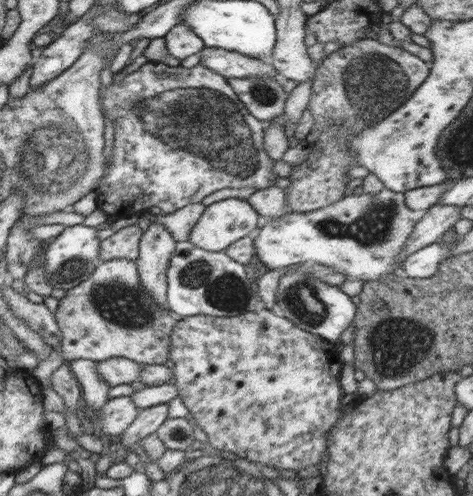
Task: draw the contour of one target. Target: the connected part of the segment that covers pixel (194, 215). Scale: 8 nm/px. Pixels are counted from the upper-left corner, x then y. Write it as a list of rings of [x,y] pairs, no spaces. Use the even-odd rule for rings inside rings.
[[[192,203],[184,206],[180,210],[174,211],[171,216],[162,213],[155,215],[150,212],[147,212],[144,216],[169,229],[174,240],[178,242],[188,240],[192,227],[198,222],[204,209],[204,204]]]

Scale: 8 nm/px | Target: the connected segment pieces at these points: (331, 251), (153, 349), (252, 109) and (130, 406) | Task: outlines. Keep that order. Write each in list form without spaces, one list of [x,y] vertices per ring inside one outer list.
[[[384,188],[377,196],[369,196],[365,192],[360,196],[350,193],[338,203],[332,203],[318,210],[304,213],[292,211],[278,218],[266,218],[253,234],[255,255],[260,259],[262,267],[270,270],[288,270],[301,264],[322,264],[344,273],[346,278],[351,280],[381,282],[382,275],[403,275],[400,272],[402,263],[398,265],[395,257],[401,254],[406,239],[416,225],[410,214],[412,210],[406,206],[405,194],[402,192],[393,192]]]
[[[127,259],[99,264],[86,280],[66,291],[55,313],[55,320],[62,332],[62,354],[72,360],[72,365],[77,364],[78,358],[101,361],[113,356],[124,356],[142,365],[164,365],[169,355],[171,332],[178,318],[170,309],[166,310],[152,300],[150,292],[140,282],[136,262]]]
[[[270,77],[229,78],[228,84],[248,113],[258,121],[272,122],[282,116],[289,94]]]
[[[130,397],[110,399],[100,409],[98,424],[104,434],[118,436],[132,424],[139,412]]]

